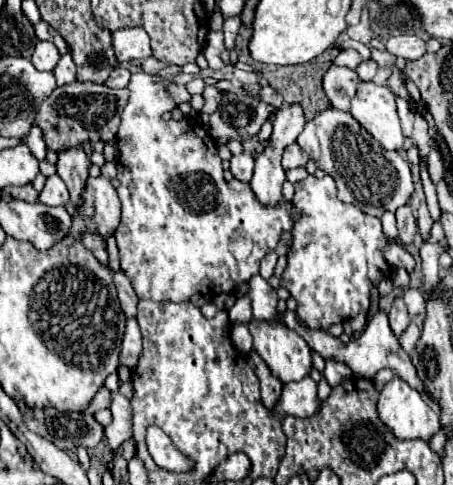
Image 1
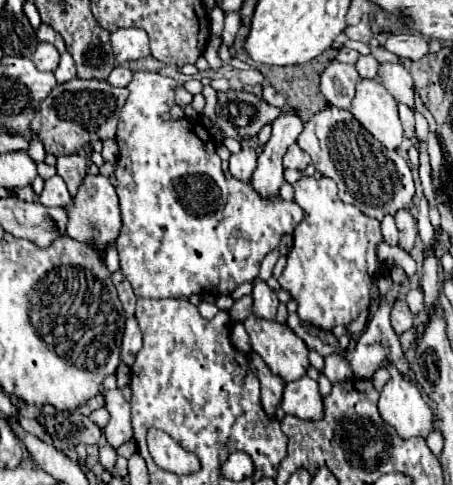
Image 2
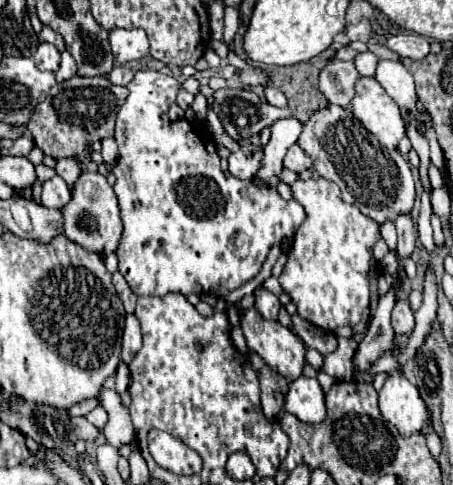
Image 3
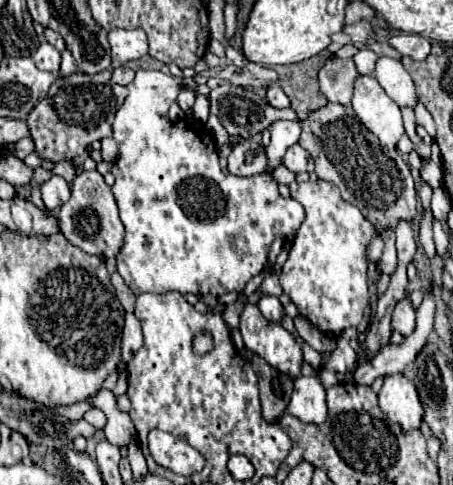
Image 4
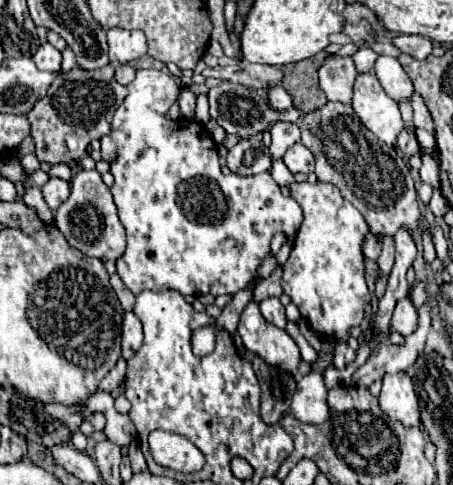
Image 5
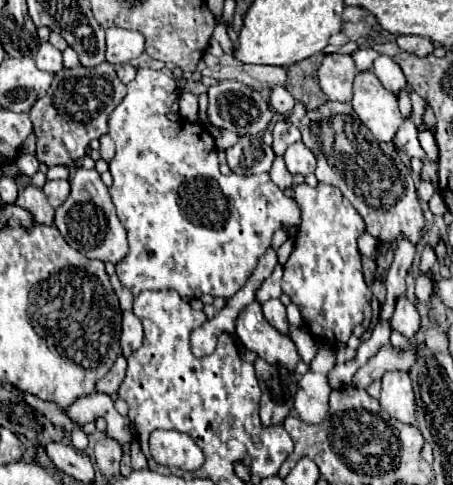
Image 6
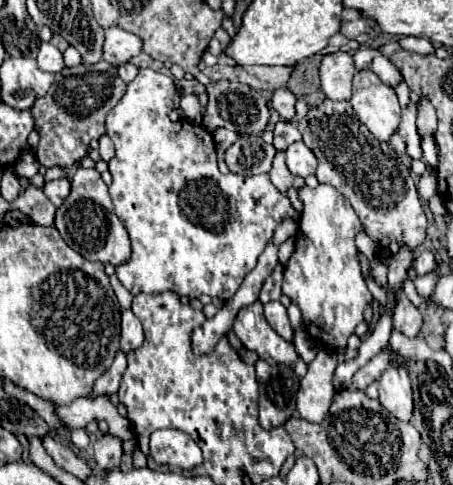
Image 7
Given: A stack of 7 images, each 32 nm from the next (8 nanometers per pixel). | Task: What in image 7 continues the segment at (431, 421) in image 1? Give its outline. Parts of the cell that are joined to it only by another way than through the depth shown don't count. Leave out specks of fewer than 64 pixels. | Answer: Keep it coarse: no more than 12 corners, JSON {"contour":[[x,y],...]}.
{"contour":[[404,368],[380,378],[380,404],[398,420],[414,412],[412,386]]}

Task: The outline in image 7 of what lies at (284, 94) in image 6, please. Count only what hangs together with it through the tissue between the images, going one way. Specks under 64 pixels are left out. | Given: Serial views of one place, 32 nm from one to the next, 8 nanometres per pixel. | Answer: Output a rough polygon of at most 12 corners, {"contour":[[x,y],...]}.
{"contour":[[274,90],[272,108],[282,120],[294,118],[296,96]]}

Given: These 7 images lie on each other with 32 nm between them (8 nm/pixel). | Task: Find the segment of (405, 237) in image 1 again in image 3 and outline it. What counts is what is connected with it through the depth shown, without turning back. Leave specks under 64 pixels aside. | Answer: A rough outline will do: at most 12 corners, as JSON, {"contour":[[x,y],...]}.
{"contour":[[398,216],[398,252],[410,256],[416,242],[412,216]]}

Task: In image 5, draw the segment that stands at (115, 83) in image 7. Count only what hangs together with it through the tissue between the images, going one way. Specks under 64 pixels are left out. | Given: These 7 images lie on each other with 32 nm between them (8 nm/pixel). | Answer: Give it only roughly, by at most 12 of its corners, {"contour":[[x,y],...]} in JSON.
{"contour":[[112,66],[60,72],[28,114],[38,160],[78,162],[110,134]]}

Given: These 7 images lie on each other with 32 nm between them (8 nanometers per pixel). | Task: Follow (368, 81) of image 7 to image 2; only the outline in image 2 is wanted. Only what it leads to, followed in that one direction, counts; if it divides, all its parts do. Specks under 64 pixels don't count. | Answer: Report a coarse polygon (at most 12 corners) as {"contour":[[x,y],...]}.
{"contour":[[360,80],[352,116],[388,150],[402,144],[394,96]]}

